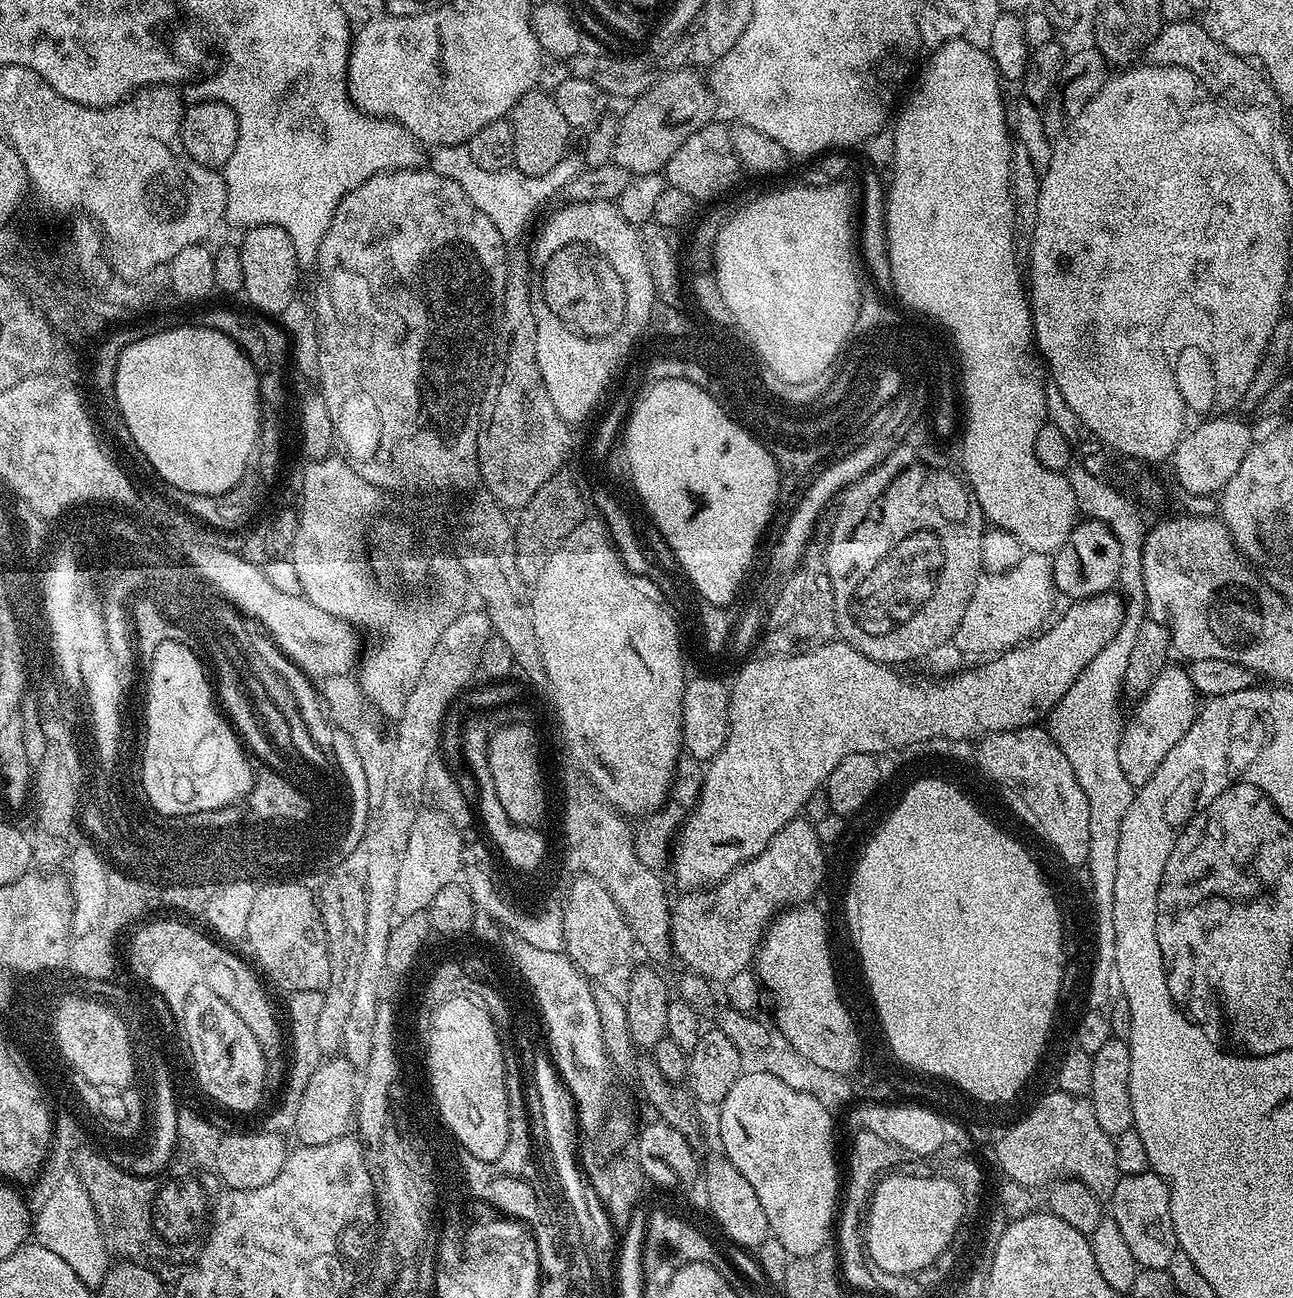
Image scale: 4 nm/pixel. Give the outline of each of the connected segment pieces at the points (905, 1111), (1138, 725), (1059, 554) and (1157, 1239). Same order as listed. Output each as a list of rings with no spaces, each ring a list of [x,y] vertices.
[[[876,1101],[872,1104],[862,1104],[856,1107],[848,1116],[846,1122],[851,1131],[864,1130],[871,1132],[892,1145],[896,1145],[905,1153],[916,1156],[932,1156],[939,1148],[944,1148],[952,1140],[953,1157],[965,1157],[972,1141],[968,1131],[957,1121],[934,1111],[933,1107],[924,1104],[895,1104]]]
[[[1167,666],[1161,670],[1148,692],[1138,700],[1132,721],[1123,725],[1118,746],[1118,763],[1122,766],[1122,774],[1126,774],[1126,782],[1130,782],[1133,789],[1141,788],[1146,782],[1150,782],[1150,778],[1154,778],[1154,770],[1162,766],[1162,758],[1166,758],[1166,754],[1170,754],[1170,750],[1178,746],[1182,734],[1190,730],[1190,726],[1196,721],[1196,700],[1198,701],[1196,687],[1184,666]]]
[[[1084,518],[1054,553],[1051,562],[1052,581],[1056,584],[1057,593],[1061,597],[1069,596],[1067,599],[1072,602],[1085,600],[1117,587],[1122,570],[1122,546],[1110,526],[1102,521]]]
[[[1151,1170],[1142,1174],[1121,1176],[1118,1186],[1114,1186],[1110,1204],[1112,1204],[1110,1218],[1118,1222],[1118,1230],[1122,1230],[1122,1235],[1126,1237],[1126,1243],[1134,1253],[1137,1265],[1141,1269],[1167,1270],[1170,1258],[1174,1258],[1174,1254],[1178,1251],[1174,1222],[1170,1222],[1168,1181]]]

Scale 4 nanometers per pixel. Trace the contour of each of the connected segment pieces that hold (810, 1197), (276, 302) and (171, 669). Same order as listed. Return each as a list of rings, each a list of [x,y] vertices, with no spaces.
[[[745,1071],[734,1082],[734,1086],[730,1086],[730,1094],[726,1094],[726,1098],[718,1105],[720,1112],[720,1144],[723,1155],[727,1156],[734,1167],[738,1170],[738,1174],[742,1174],[742,1178],[746,1178],[746,1182],[750,1182],[750,1186],[754,1186],[754,1194],[758,1194],[758,1202],[762,1202],[762,1210],[766,1210],[766,1222],[770,1236],[782,1242],[788,1251],[789,1257],[793,1256],[815,1256],[821,1251],[820,1248],[828,1240],[834,1232],[834,1217],[838,1212],[838,1189],[842,1184],[842,1176],[836,1173],[836,1152],[832,1149],[832,1122],[834,1116],[827,1113],[821,1104],[817,1103],[817,1099],[809,1093],[801,1091],[795,1092],[782,1078],[775,1077],[764,1071]]]
[[[258,226],[247,229],[244,236],[238,240],[240,257],[242,258],[243,295],[260,312],[274,312],[281,314],[297,299],[296,287],[300,284],[302,269],[294,242],[290,242],[290,234],[278,226]]]
[[[176,641],[162,642],[152,656],[152,663],[147,665],[148,688],[146,687],[146,699],[148,709],[146,710],[146,726],[148,729],[144,732],[143,741],[146,750],[146,763],[144,771],[144,781],[142,786],[145,788],[145,798],[151,805],[151,811],[160,813],[163,816],[184,816],[198,814],[200,811],[214,811],[219,808],[230,807],[241,803],[249,794],[251,794],[254,781],[253,765],[248,765],[245,745],[241,737],[237,735],[231,723],[226,719],[225,713],[218,707],[214,699],[214,684],[208,681],[208,676],[204,673],[205,661],[193,653],[184,645]]]

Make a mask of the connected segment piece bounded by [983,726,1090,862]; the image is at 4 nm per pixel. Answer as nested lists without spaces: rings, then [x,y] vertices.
[[[1044,726],[1030,728],[1015,728],[1005,732],[1003,736],[994,736],[984,744],[983,762],[988,772],[1004,784],[1008,799],[1016,809],[1023,813],[1040,832],[1052,839],[1053,843],[1060,845],[1060,851],[1071,862],[1088,859],[1090,854],[1090,802],[1086,798],[1086,790],[1078,786],[1078,778],[1074,774],[1074,766],[1062,754],[1057,744],[1050,744],[1048,737],[1051,731]]]

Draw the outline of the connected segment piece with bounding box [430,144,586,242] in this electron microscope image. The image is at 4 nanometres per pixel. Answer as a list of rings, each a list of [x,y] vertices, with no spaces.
[[[437,144],[431,149],[432,161],[430,167],[434,174],[442,174],[442,178],[450,178],[450,182],[458,182],[462,190],[466,193],[466,198],[494,222],[498,234],[505,242],[516,240],[524,232],[524,227],[532,220],[532,215],[547,202],[551,196],[560,196],[564,188],[570,182],[578,178],[578,174],[583,172],[586,163],[583,155],[579,151],[569,151],[550,170],[550,174],[538,174],[537,176],[527,176],[522,174],[515,166],[503,168],[502,170],[482,170],[478,162],[470,155],[467,144]]]

